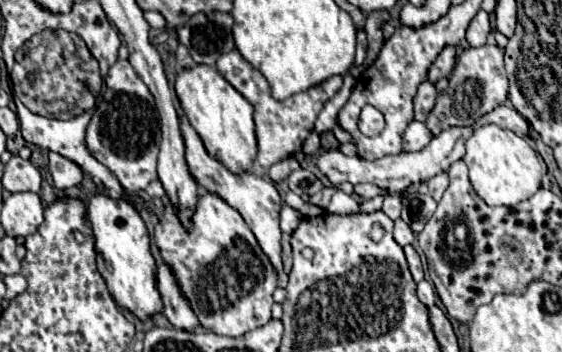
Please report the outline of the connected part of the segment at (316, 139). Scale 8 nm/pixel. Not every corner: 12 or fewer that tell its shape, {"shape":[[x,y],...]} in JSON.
{"shape":[[312,131],[303,143],[305,155],[313,155],[320,147],[320,136]]}

